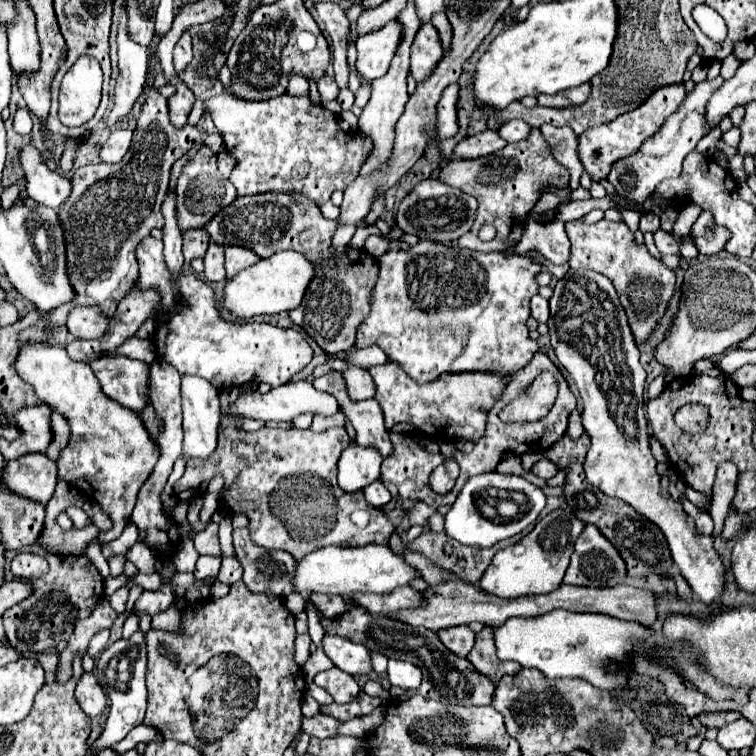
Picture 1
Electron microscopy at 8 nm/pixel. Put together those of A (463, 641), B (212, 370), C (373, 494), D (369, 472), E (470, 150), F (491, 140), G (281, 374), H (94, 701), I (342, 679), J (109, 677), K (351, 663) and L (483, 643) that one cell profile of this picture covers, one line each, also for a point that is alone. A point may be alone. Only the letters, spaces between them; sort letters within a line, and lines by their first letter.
A
B G
C
D
E F
H
I
J
K
L

